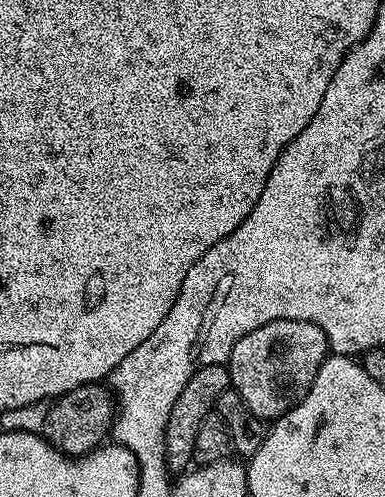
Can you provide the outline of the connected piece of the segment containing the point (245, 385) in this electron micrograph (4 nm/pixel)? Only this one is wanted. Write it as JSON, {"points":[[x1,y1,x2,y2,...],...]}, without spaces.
{"points":[[307,321,264,323,260,327,256,327,256,331,244,335,244,339,240,339,232,347,232,355,228,362,230,383,240,395,240,399,244,399,248,411,252,411,252,415,270,423,284,416,292,406,300,404,316,379,316,371,320,371,327,356,326,336,320,327,316,327,316,323,308,323]]}

